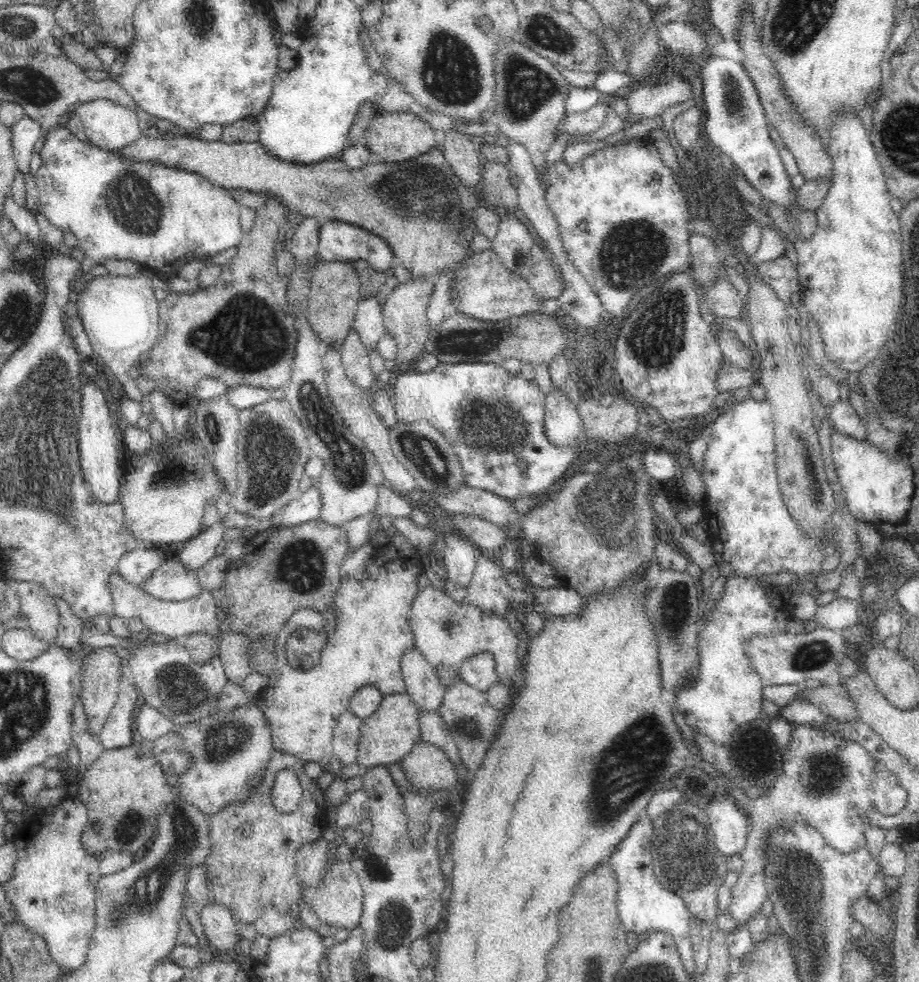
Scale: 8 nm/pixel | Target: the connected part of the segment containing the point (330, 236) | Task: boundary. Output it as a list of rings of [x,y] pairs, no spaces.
[[[325,219],[319,222],[319,245],[317,248],[317,260],[324,262],[348,262],[366,260],[371,268],[377,272],[384,272],[391,268],[394,259],[390,245],[379,236],[354,226],[348,222]]]

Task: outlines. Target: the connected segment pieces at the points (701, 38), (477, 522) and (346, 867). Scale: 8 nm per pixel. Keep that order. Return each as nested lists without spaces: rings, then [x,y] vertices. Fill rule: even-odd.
[[[670,21],[660,27],[658,38],[672,50],[674,54],[692,60],[702,54],[706,48],[706,36],[691,23]]]
[[[452,514],[455,526],[459,528],[462,534],[465,534],[467,540],[473,545],[479,546],[498,564],[500,564],[501,551],[500,546],[506,544],[506,532],[493,522],[470,516],[469,514]]]
[[[342,861],[328,866],[311,904],[325,928],[334,925],[353,929],[360,922],[363,899],[357,874],[349,862]]]

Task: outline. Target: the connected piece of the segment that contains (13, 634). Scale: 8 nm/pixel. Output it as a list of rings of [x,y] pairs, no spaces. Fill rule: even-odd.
[[[21,629],[7,631],[2,641],[1,650],[17,661],[33,659],[50,648],[42,636]]]

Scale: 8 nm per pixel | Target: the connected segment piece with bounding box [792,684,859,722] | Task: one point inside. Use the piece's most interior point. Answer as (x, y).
(833, 700)

